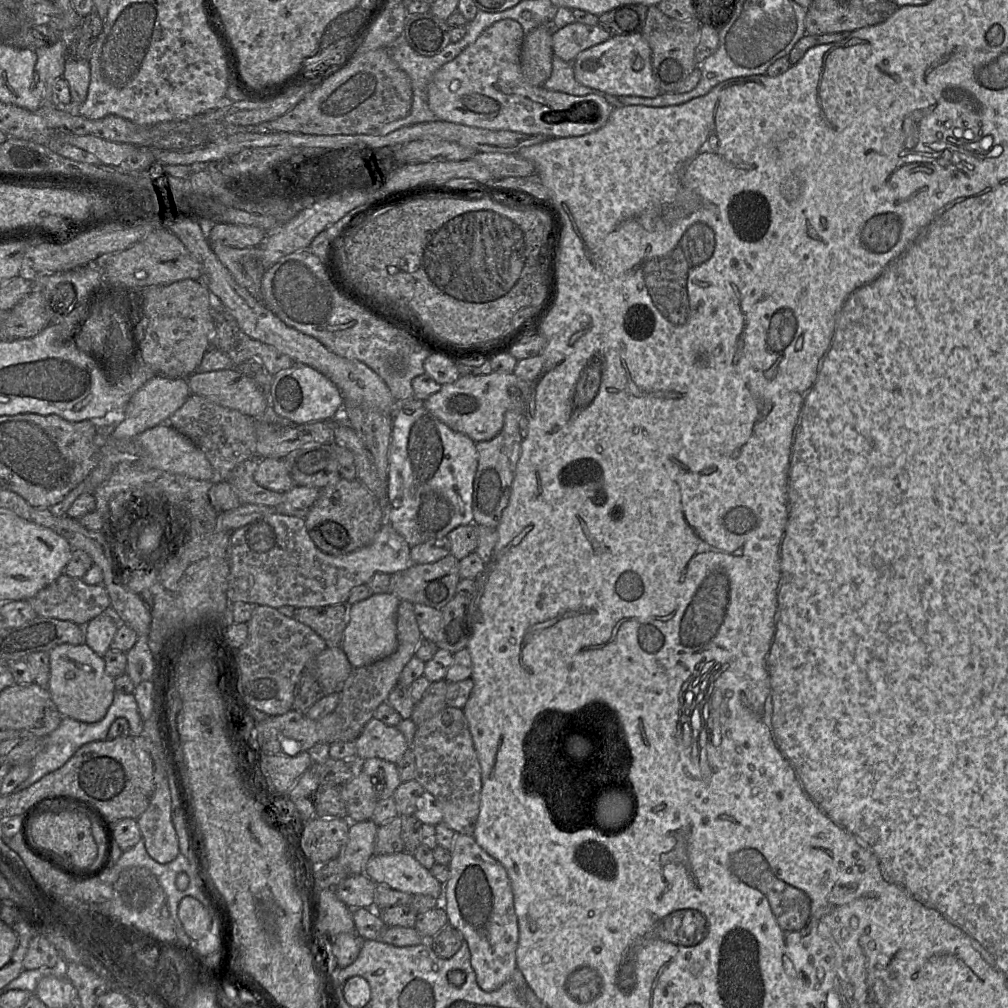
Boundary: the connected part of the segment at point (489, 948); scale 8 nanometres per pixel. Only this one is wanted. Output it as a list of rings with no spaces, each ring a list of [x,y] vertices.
[[[455,833],[449,863],[449,879],[443,885],[441,905],[448,917],[448,925],[456,928],[467,942],[470,963],[476,974],[478,986],[491,992],[505,983],[516,968],[518,945],[518,920],[514,908],[513,892],[505,868],[475,841],[473,836]]]

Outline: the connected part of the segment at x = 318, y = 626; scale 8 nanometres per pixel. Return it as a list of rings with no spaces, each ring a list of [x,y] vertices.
[[[347,603],[295,608],[293,618],[315,631],[327,647],[341,646],[348,621]]]

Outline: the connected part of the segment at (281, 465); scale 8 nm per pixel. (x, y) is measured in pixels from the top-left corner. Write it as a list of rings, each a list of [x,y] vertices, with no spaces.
[[[261,458],[254,473],[256,483],[277,492],[287,492],[295,486],[284,458]]]

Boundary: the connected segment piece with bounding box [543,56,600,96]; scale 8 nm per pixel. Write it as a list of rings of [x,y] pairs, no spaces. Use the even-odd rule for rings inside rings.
[[[553,56],[552,73],[543,87],[575,96],[585,96],[600,91],[579,83],[574,77],[573,62],[566,62],[557,56]]]

